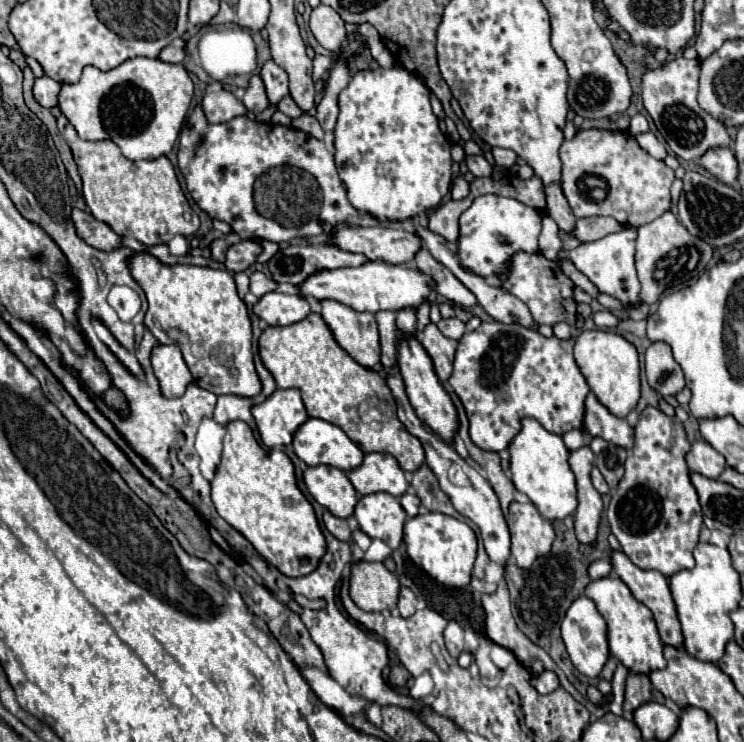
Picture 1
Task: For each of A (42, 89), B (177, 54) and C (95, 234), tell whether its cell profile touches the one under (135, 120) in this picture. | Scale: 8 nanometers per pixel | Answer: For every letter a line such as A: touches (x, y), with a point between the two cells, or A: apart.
A: touches (58, 94)
B: touches (169, 61)
C: apart

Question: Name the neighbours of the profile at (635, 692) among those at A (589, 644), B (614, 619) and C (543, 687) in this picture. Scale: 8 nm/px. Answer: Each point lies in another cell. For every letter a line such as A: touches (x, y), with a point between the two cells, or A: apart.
A: apart
B: touches (639, 673)
C: apart

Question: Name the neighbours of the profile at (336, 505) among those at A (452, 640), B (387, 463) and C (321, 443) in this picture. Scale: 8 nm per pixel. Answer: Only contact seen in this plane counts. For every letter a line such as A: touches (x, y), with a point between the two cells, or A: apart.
A: apart
B: touches (352, 484)
C: touches (329, 465)

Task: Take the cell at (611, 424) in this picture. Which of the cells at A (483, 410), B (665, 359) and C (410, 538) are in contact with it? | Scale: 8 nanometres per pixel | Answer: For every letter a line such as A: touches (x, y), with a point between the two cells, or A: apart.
A: touches (584, 409)
B: apart
C: apart

